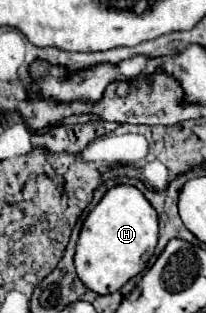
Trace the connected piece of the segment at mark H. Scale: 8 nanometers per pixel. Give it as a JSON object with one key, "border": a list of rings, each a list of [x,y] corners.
{"border":[[[127,185],[113,187],[105,193],[101,203],[91,209],[83,221],[77,241],[75,267],[79,279],[97,295],[111,295],[119,291],[131,277],[141,273],[157,245],[157,213],[149,201]]]}

